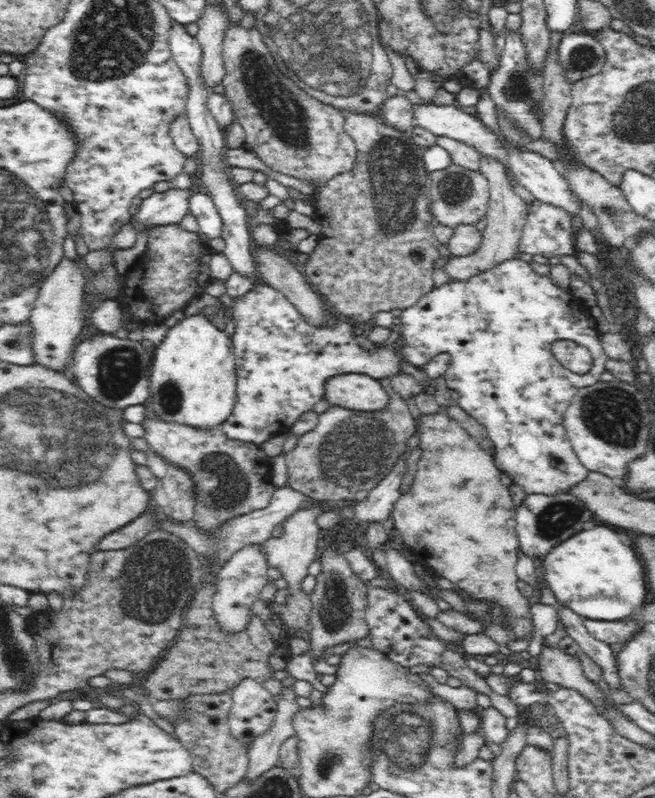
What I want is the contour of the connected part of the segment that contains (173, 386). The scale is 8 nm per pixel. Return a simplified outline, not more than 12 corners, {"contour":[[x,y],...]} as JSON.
{"contour":[[185,316],[155,346],[146,402],[218,427],[237,398],[230,336]]}

